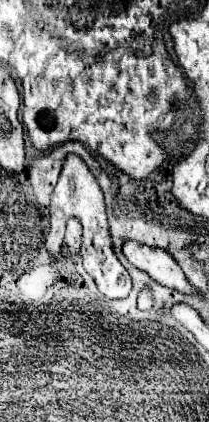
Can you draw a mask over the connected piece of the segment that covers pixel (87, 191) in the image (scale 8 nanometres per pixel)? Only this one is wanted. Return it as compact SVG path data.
M67 155L65 163L63 163L63 171L59 175L59 183L55 185L55 191L51 195L51 209L65 213L67 217L75 217L83 225L83 245L81 245L83 267L95 279L99 291L109 299L127 297L131 291L131 277L113 251L103 193L99 189L97 179L93 177L93 173L89 171L89 167L85 165L85 161L81 157Z

